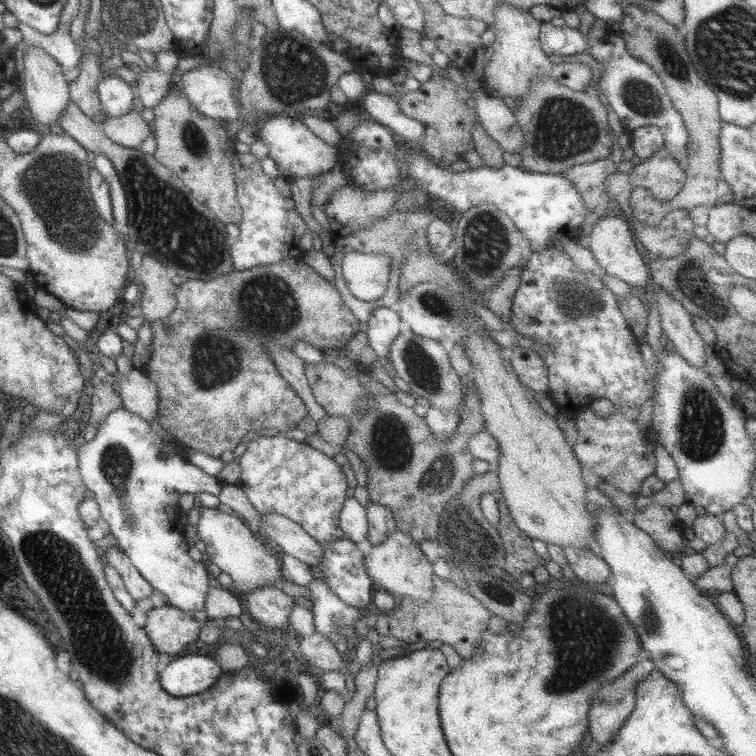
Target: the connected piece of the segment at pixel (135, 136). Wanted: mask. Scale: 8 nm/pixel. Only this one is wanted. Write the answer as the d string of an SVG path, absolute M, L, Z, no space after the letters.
M133 109L118 117L105 117L102 122L106 137L123 148L138 149L152 134L151 125Z

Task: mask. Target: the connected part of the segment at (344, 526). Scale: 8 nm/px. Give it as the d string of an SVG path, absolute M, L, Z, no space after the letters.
M348 495L338 515L338 528L343 532L344 539L355 544L365 542L367 526L363 506Z

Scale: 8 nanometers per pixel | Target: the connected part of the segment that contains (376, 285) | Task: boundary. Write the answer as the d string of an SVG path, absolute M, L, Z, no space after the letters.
M346 252L340 267L350 294L365 302L378 300L389 282L389 263L391 258L385 254Z

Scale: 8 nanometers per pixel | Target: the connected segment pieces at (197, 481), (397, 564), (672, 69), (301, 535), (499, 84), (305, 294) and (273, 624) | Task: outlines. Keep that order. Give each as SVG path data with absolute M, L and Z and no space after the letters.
M123 407L109 412L99 423L93 440L78 447L77 469L86 489L93 493L93 500L100 511L99 518L107 523L109 533L117 540L116 546L129 558L130 564L152 588L166 596L166 602L171 606L192 614L203 611L204 600L213 581L205 566L188 556L188 544L183 535L185 526L178 520L177 501L183 493L206 492L218 496L224 482L189 464L177 450L163 453L163 439L151 429L151 425Z
M398 529L383 539L381 544L370 548L369 555L364 557L364 568L374 588L383 589L389 594L427 601L433 593L432 564L421 552L420 543Z
M634 5L625 6L621 24L617 24L619 37L625 42L628 54L640 62L649 64L655 75L660 79L667 97L670 98L675 110L680 114L687 134L685 182L681 190L669 201L671 208L690 211L696 206L714 207L731 203L733 193L725 179L719 173L720 149L718 144L721 130L718 114L718 100L715 94L705 85L693 69L684 48L683 33L667 25L654 12L639 9Z
M264 514L259 516L260 535L267 536L284 555L291 556L305 565L318 566L321 543L310 538L299 524L288 520L279 514Z
M505 3L496 6L489 26L495 35L495 40L490 46L492 56L487 58L483 68L485 88L489 93L507 95L518 100L527 93L530 79L538 77L539 74L555 78L560 85L567 86L569 90L582 90L585 86L589 86L592 78L590 70L594 66L575 63L569 67L560 67L551 63L540 48L538 33L541 26L542 23L530 16L529 11L521 11L513 6L506 6Z
M293 256L275 264L231 270L209 280L184 279L175 287L174 296L176 306L166 322L150 323L151 355L142 371L157 385L157 423L173 436L178 447L199 449L213 458L219 458L224 450L232 451L249 430L284 433L296 428L297 422L308 414L303 401L275 370L265 342L277 342L289 351L297 340L320 351L342 350L364 326L343 304L332 282Z
M257 587L244 594L247 612L268 630L280 631L288 626L288 616L294 605L292 597L278 587Z

